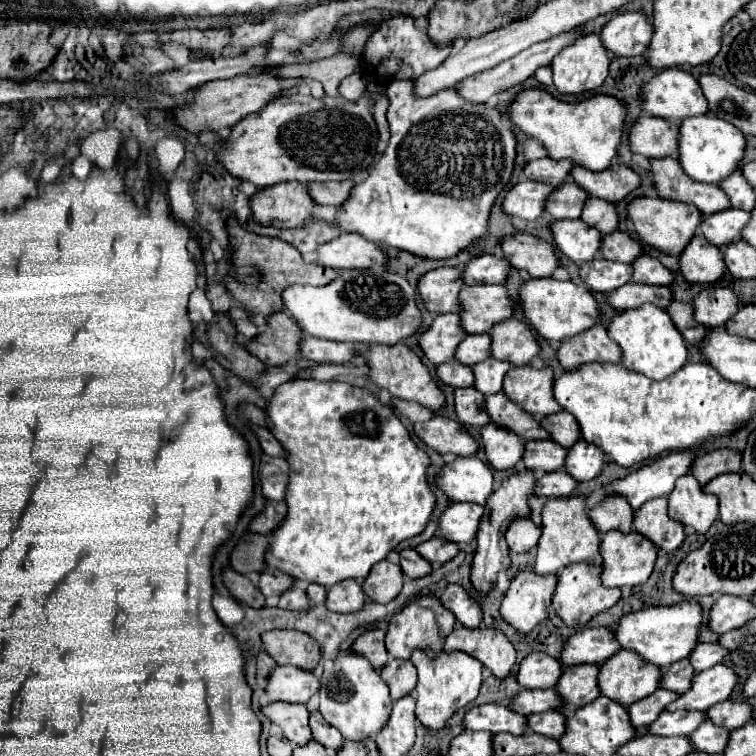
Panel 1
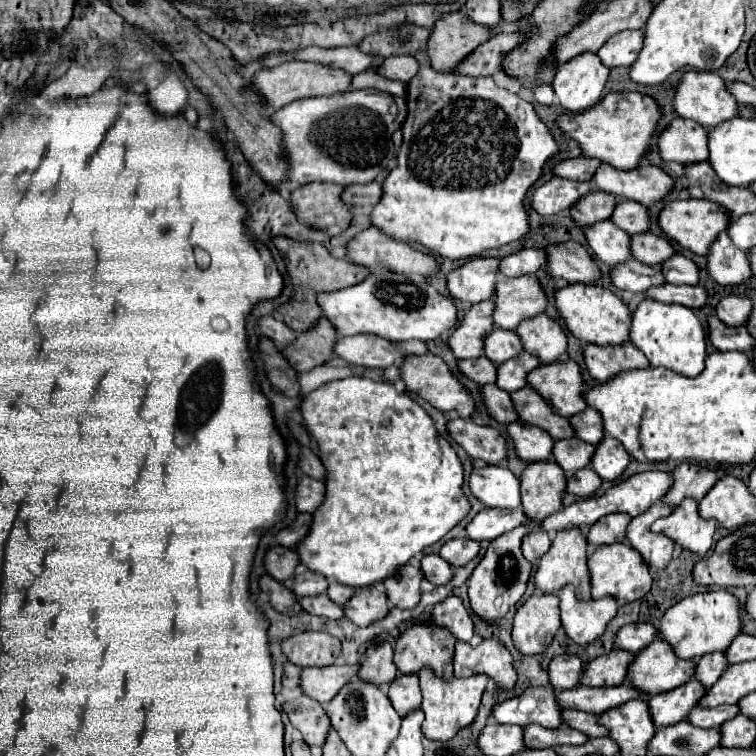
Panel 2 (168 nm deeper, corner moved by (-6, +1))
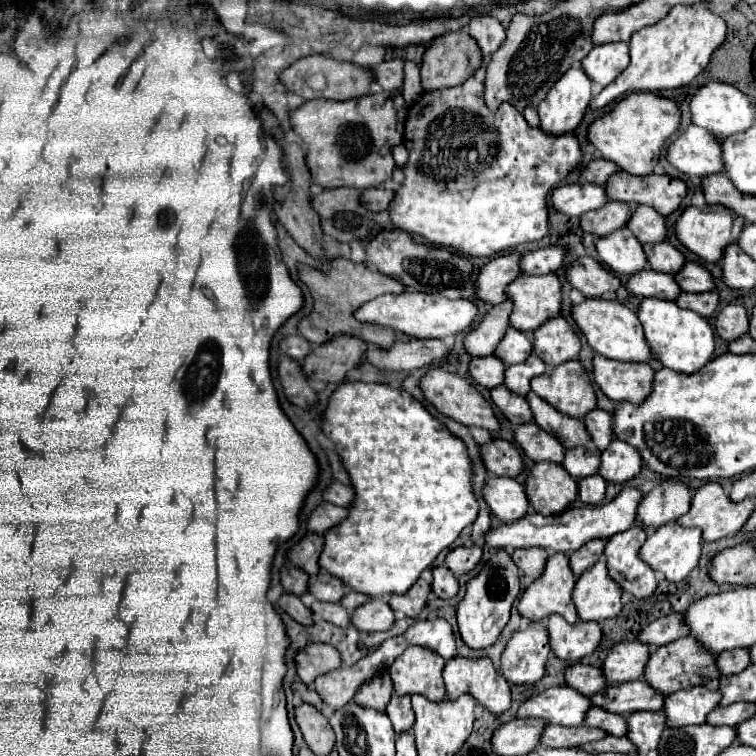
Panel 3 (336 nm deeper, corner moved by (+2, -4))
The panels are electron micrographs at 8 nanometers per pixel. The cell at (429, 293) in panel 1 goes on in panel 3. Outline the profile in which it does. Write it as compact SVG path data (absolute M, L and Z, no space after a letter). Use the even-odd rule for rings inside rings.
M508 253L486 263L476 275L476 293L488 305L506 301L506 287L520 275L520 253Z

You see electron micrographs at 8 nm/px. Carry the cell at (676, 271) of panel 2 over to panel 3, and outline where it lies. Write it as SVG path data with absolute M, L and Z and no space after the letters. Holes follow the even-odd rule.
M686 263L684 269L680 273L676 273L674 277L686 293L706 293L706 291L712 291L716 287L712 273L706 271L698 263Z

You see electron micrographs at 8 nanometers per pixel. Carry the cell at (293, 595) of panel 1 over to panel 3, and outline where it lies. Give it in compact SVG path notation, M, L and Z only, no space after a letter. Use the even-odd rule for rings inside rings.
M316 601L312 605L312 609L316 609L314 611L316 619L330 621L330 623L334 623L338 627L348 627L350 625L350 615L348 615L348 611L340 603L322 603L322 601Z

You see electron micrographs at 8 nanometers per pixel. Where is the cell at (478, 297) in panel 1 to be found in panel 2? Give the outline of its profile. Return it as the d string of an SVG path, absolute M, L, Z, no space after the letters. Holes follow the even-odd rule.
M536 276L502 278L494 292L494 326L516 330L516 326L532 316L542 314L546 296Z

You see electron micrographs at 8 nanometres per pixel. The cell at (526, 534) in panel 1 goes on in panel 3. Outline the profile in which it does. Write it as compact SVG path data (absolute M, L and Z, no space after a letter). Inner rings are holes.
M516 549L512 553L512 561L516 563L516 567L532 579L538 579L544 573L546 557L548 557L546 549Z

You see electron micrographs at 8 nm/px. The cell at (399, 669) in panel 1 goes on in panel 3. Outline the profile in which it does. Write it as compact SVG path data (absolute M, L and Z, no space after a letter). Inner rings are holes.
M392 695L390 705L386 707L386 715L390 717L396 735L410 731L412 725L414 725L414 711L412 711L412 705L410 705L410 697Z

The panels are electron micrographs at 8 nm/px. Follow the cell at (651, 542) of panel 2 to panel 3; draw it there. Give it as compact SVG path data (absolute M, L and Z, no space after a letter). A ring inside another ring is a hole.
M634 525L628 531L610 537L604 549L608 575L620 585L624 593L634 595L636 599L648 599L658 585L656 573L638 561L638 549L644 541L646 531L640 525Z

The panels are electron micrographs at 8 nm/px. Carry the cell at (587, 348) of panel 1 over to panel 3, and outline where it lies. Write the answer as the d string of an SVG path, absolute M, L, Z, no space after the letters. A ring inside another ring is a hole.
M594 355L594 381L612 401L642 405L652 393L654 369L648 363L624 363Z

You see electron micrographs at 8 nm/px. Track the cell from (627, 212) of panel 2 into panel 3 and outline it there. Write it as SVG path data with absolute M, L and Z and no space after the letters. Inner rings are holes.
M638 205L634 211L634 217L630 219L630 231L636 233L636 237L642 243L662 243L668 239L668 229L666 229L666 217L656 213L656 209Z

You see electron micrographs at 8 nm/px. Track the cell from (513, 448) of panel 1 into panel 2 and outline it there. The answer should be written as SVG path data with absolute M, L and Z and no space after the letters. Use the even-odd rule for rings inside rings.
M512 422L506 426L506 432L520 460L538 462L538 460L550 458L550 448L554 440L550 438L550 434L542 432L540 428L534 428L532 424Z

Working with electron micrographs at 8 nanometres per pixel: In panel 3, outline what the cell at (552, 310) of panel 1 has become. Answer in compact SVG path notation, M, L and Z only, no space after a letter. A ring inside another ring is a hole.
M586 299L584 303L572 307L572 317L580 327L580 331L588 337L588 343L596 353L608 359L628 361L628 363L650 363L654 359L654 353L644 337L638 315L626 305L606 299Z

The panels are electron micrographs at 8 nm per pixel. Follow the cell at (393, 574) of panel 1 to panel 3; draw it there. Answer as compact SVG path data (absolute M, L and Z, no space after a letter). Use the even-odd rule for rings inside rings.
M426 569L422 577L412 585L412 589L404 595L392 595L390 597L390 607L394 611L402 611L408 617L418 617L418 613L426 607L428 603L428 593L432 585L432 569Z

